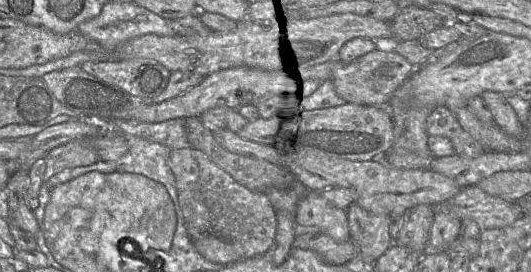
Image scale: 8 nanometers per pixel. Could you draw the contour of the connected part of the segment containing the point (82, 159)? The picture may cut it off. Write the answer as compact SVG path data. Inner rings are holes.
M89 138L75 139L52 149L45 156L46 169L43 183L64 169L96 163L99 156L88 140Z

